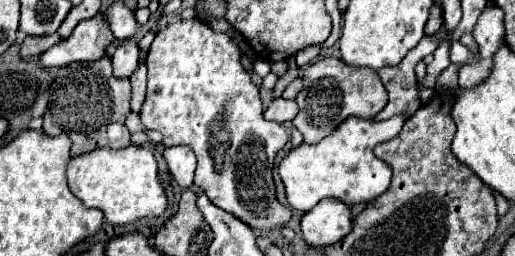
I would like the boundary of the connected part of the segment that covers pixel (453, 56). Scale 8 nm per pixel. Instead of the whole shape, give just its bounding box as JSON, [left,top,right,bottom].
[450,41,478,63]

